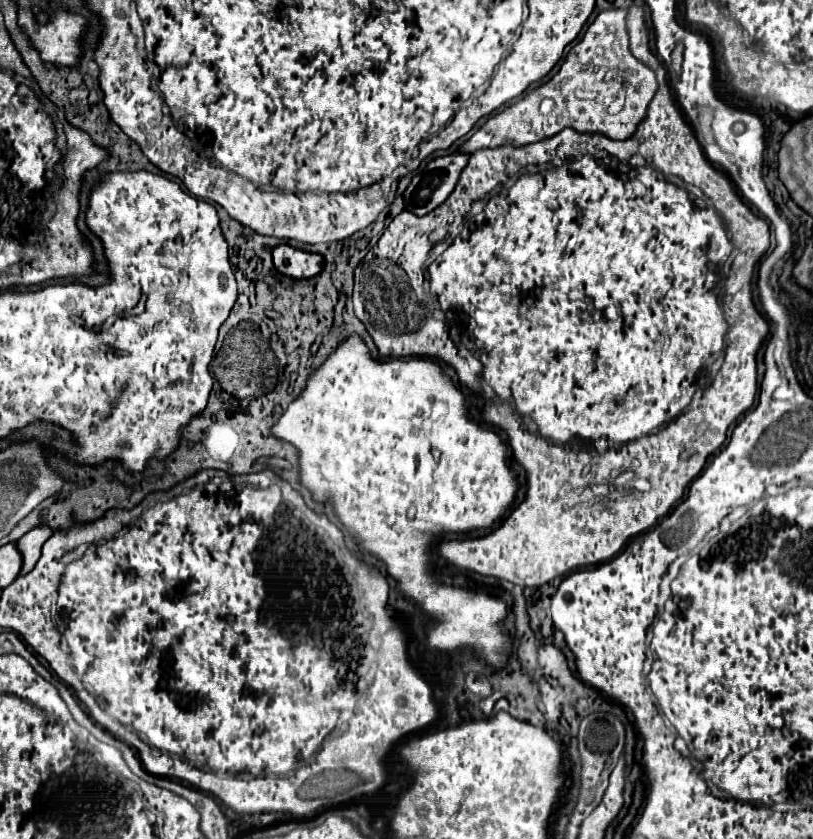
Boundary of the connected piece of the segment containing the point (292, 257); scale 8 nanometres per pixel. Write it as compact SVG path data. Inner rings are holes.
M287 244L277 246L273 250L273 262L281 274L295 278L295 280L317 276L325 264L321 254L303 252L303 250L297 250L293 246L287 246Z

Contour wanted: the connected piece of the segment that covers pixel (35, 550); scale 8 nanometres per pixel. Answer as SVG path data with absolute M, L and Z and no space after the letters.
M39 524L39 528L33 528L23 538L19 538L17 546L23 554L23 572L21 574L27 574L29 570L33 570L33 566L37 564L37 560L41 556L41 546L45 544L45 540L51 534L53 532L51 532L51 528L47 528L47 524Z

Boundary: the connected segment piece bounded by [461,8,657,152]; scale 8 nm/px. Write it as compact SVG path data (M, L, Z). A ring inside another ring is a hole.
M625 8L603 10L589 24L581 42L569 50L561 70L547 84L531 90L519 102L491 116L461 146L461 150L475 152L479 148L495 148L505 142L529 144L549 138L567 126L579 132L601 132L613 140L629 138L637 124L645 118L647 104L657 90L657 80L653 70L635 58L631 60L625 16Z

